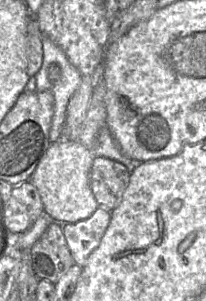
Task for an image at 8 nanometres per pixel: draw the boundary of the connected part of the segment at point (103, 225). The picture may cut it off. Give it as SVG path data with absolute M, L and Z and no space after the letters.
M99 206L89 218L76 223L63 224L64 236L76 264L80 265L81 267L86 264L92 251L100 244L110 220L111 210Z

